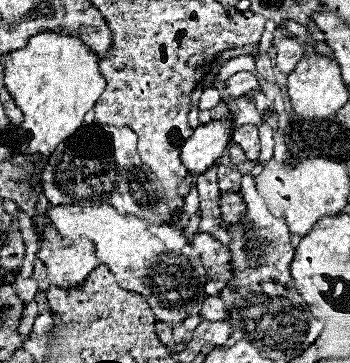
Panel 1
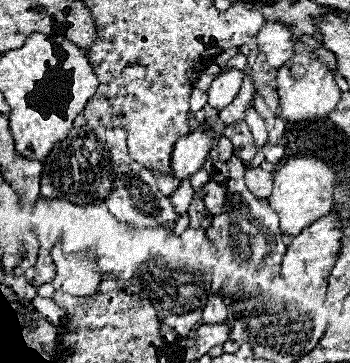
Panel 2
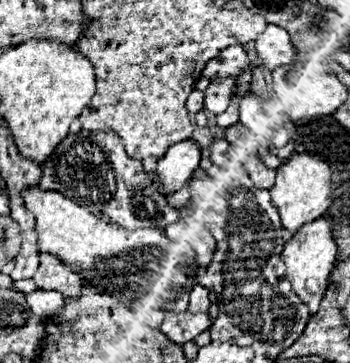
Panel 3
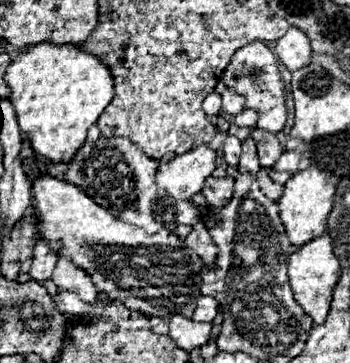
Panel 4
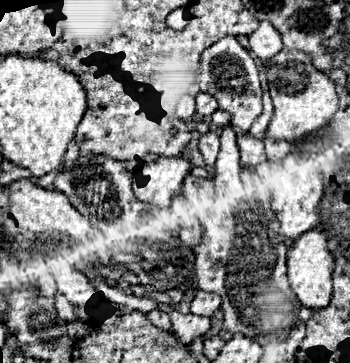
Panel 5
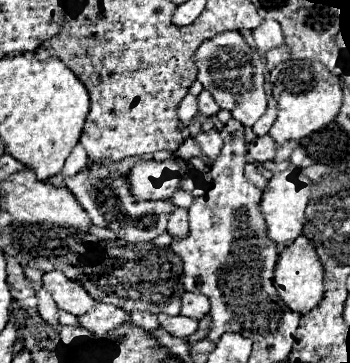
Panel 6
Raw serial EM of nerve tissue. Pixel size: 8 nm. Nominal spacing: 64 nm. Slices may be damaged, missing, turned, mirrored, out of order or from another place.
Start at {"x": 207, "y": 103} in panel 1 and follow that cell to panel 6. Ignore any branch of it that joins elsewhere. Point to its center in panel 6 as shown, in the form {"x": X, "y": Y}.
{"x": 189, "y": 107}

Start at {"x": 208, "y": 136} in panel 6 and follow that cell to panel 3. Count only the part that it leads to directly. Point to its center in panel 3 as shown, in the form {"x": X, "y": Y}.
{"x": 218, "y": 151}

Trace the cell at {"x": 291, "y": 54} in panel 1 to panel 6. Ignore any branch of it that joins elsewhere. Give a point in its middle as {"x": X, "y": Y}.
{"x": 268, "y": 35}

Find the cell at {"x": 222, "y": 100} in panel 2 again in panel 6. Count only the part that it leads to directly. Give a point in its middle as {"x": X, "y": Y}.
{"x": 207, "y": 107}

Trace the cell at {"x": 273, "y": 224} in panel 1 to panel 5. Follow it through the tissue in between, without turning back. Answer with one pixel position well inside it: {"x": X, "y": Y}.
{"x": 243, "y": 258}

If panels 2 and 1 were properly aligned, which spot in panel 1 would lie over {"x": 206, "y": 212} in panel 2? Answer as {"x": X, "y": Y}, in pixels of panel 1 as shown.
{"x": 213, "y": 214}

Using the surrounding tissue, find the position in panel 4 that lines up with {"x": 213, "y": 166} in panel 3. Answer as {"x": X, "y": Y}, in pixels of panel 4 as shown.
{"x": 231, "y": 167}

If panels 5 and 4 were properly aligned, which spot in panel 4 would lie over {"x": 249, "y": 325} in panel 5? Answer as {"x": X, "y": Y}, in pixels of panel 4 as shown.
{"x": 244, "y": 332}

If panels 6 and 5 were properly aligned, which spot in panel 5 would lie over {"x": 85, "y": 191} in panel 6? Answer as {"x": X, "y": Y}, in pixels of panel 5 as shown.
{"x": 78, "y": 194}

